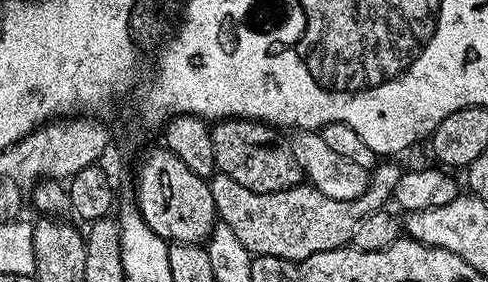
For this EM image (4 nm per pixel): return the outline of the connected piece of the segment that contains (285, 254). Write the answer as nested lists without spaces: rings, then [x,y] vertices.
[[[395,162],[380,163],[371,172],[371,184],[365,194],[349,202],[325,198],[325,194],[310,186],[257,194],[253,190],[245,190],[245,186],[233,182],[233,178],[221,171],[216,171],[209,183],[218,219],[227,224],[229,230],[237,234],[237,238],[241,238],[241,246],[248,248],[255,256],[276,256],[282,260],[300,261],[325,250],[350,245],[353,230],[357,230],[357,222],[380,211],[386,205],[383,203],[394,197],[401,168],[391,163]]]

